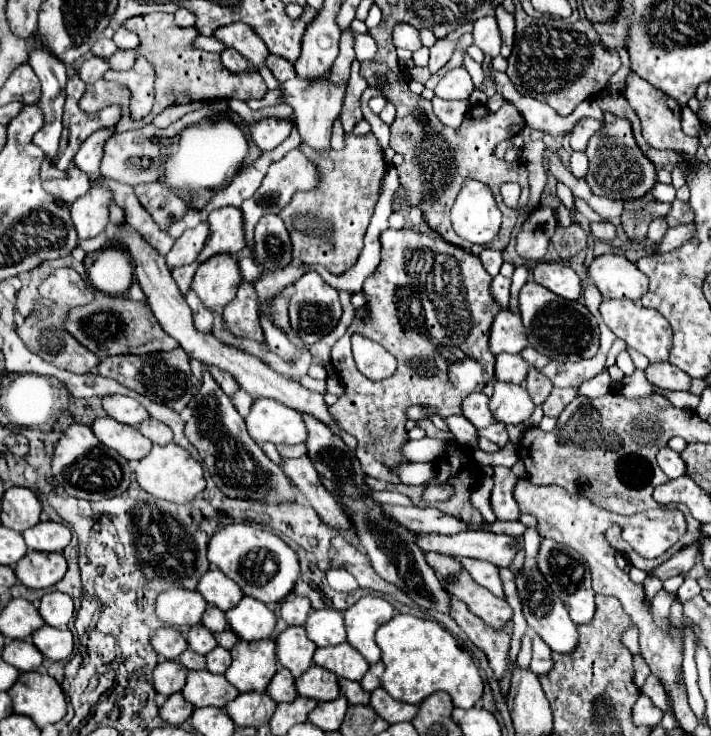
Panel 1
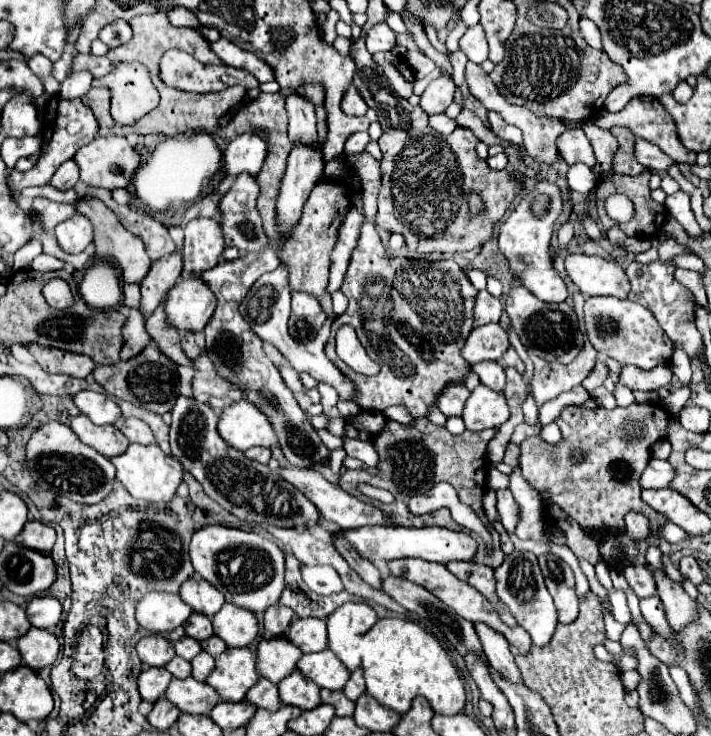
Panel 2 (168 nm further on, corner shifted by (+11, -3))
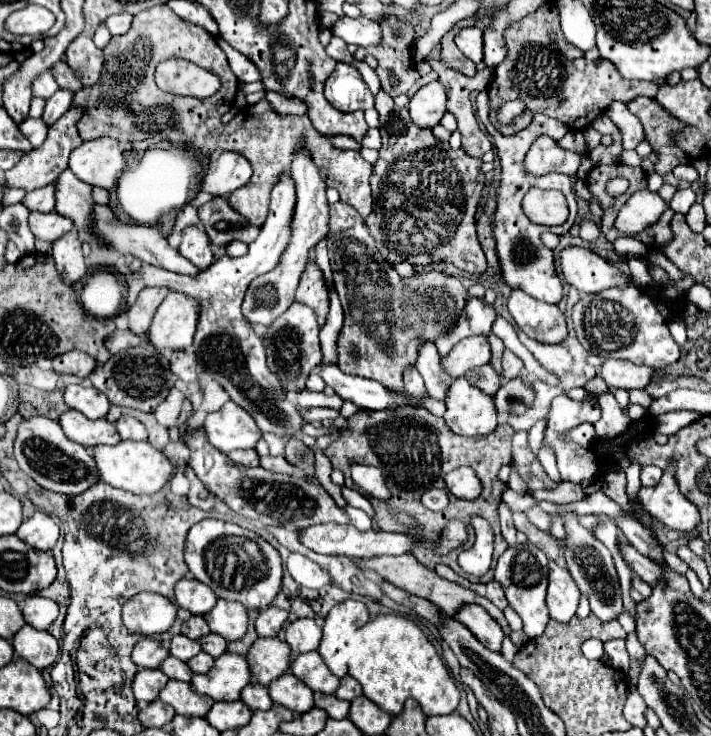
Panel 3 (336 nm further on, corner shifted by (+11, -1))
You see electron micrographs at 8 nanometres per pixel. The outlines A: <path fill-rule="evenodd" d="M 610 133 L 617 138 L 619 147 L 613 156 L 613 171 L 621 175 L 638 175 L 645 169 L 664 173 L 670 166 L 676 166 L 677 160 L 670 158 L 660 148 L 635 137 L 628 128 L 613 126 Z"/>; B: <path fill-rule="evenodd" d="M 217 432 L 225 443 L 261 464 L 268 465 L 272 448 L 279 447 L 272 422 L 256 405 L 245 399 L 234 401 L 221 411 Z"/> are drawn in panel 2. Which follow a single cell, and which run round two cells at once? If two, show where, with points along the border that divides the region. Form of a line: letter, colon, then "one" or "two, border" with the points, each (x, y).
A: two, border (635, 137), (633, 145), (635, 159), (645, 168)
B: two, border (271, 448), (269, 446), (256, 445), (242, 452)

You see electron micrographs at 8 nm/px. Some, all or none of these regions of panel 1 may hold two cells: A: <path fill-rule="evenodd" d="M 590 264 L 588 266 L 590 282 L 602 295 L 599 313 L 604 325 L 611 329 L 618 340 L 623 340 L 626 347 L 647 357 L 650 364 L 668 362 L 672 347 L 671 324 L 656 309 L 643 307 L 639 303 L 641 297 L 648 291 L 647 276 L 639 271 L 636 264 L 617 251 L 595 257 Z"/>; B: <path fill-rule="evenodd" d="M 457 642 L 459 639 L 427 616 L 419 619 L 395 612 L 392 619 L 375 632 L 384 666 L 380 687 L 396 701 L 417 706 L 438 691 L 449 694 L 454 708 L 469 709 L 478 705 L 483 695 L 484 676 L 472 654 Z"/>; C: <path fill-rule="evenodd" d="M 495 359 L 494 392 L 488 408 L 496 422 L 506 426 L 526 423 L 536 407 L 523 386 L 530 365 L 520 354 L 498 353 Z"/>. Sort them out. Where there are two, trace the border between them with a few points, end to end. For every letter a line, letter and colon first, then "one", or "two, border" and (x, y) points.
A: two, border (602, 298), (629, 298), (638, 302)
B: one
C: two, border (494, 381), (501, 380), (522, 385)

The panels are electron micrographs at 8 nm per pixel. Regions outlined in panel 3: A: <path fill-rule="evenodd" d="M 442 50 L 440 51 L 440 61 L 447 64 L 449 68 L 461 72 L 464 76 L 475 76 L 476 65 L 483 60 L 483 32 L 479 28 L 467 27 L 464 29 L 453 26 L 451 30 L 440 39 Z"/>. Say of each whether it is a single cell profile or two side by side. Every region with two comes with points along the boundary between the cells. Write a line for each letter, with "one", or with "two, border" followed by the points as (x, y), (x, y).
A: two, border (461, 30), (454, 37), (454, 43), (466, 57), (476, 64)

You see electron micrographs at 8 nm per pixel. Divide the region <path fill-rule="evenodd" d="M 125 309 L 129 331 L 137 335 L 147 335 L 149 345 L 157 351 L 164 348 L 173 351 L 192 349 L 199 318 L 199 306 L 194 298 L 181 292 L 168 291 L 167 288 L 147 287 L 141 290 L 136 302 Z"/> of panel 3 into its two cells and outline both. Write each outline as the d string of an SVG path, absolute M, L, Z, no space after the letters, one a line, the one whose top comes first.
M143 288L136 302L125 308L129 331L137 335L147 335L158 306L168 294L167 288Z
M169 291L148 329L149 345L159 352L164 348L173 351L192 349L198 318L199 306L194 298Z

